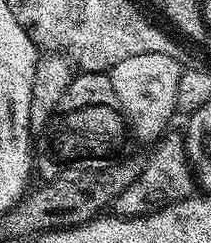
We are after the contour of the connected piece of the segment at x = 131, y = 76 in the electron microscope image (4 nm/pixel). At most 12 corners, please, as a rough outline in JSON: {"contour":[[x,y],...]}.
{"contour":[[132,55],[108,71],[129,132],[154,143],[178,113],[183,62]]}

